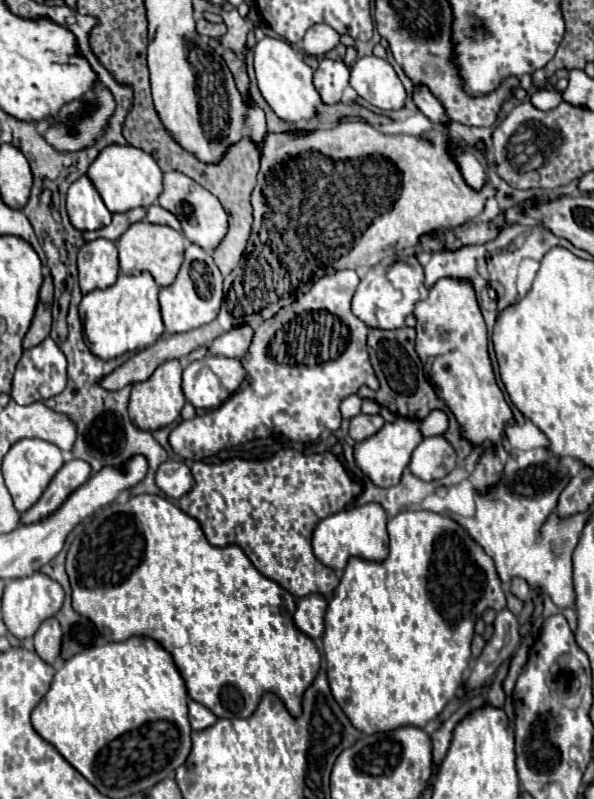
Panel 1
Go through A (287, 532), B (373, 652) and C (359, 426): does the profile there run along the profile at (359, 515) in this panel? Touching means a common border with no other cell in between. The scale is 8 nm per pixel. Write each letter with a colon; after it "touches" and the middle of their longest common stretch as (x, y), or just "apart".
A: touches (311, 542)
B: touches (366, 557)
C: apart

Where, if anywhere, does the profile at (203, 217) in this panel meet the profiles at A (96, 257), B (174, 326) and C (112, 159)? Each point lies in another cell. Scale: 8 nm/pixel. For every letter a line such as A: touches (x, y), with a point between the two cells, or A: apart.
A: apart
B: touches (199, 247)
C: touches (163, 187)

